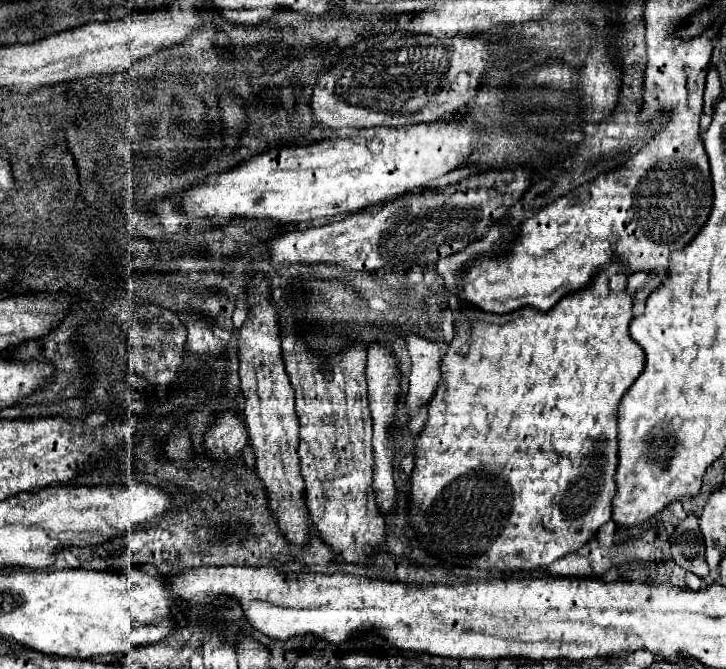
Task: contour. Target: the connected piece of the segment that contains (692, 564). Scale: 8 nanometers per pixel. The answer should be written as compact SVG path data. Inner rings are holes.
M689 512L687 518L675 528L669 542L671 542L673 560L681 568L701 578L709 574L709 568L705 564L705 550L703 550L703 536L699 530L699 518L693 512Z

